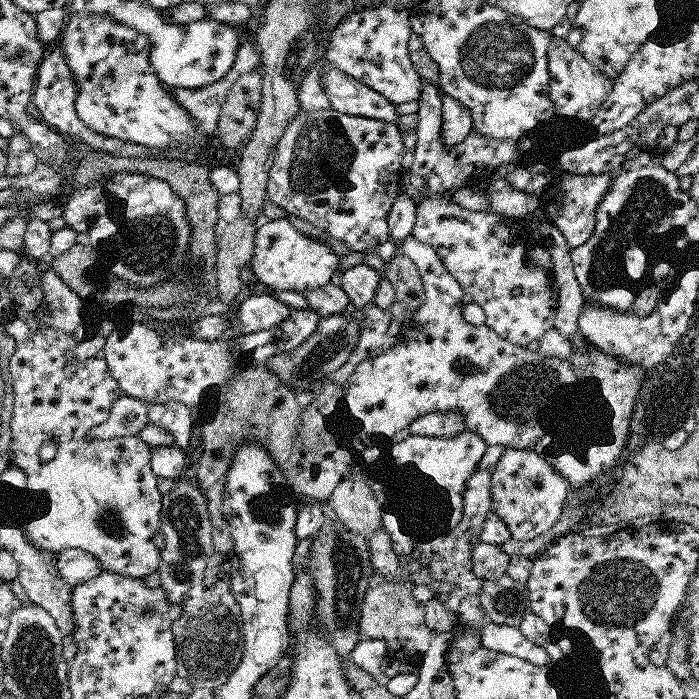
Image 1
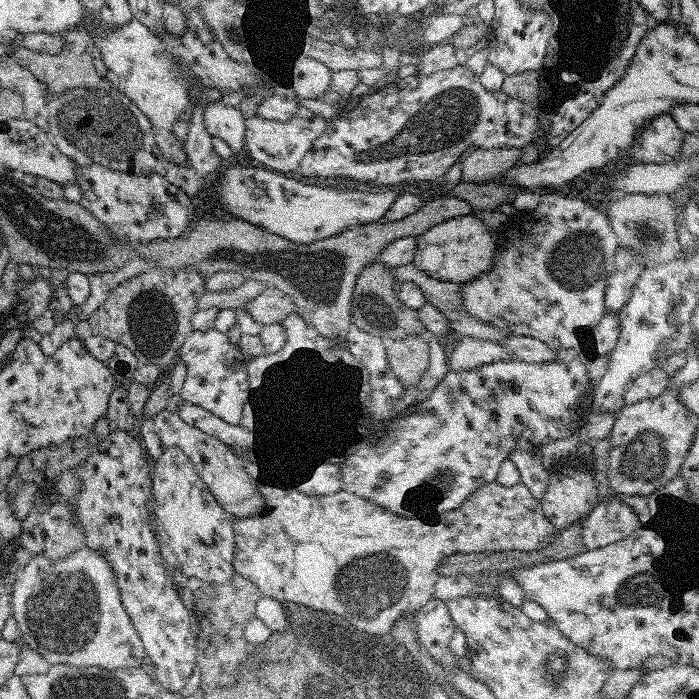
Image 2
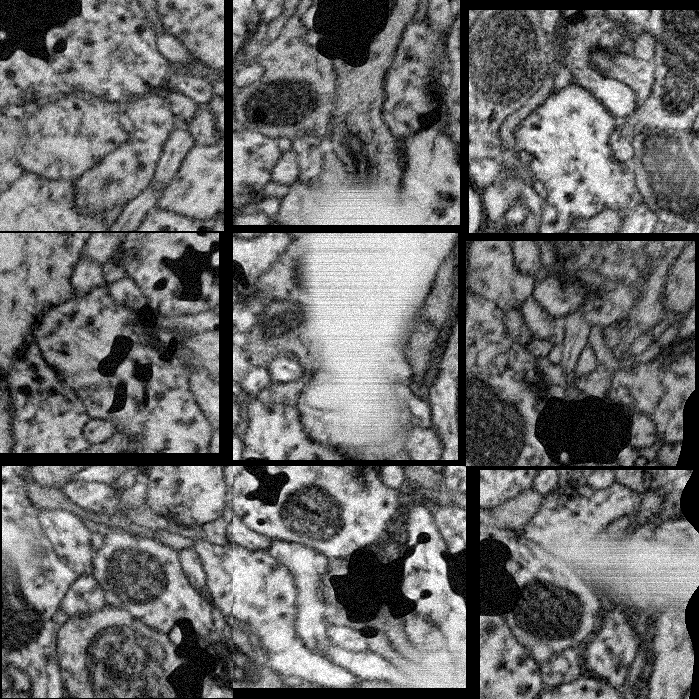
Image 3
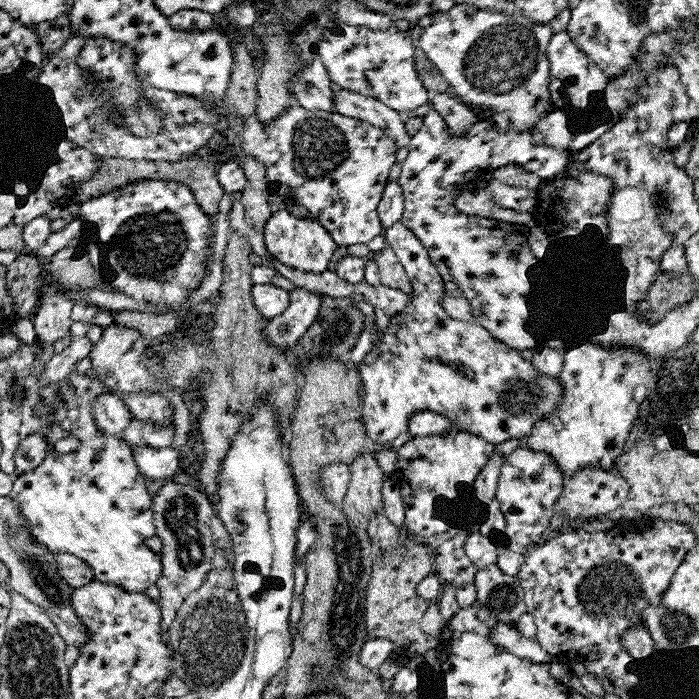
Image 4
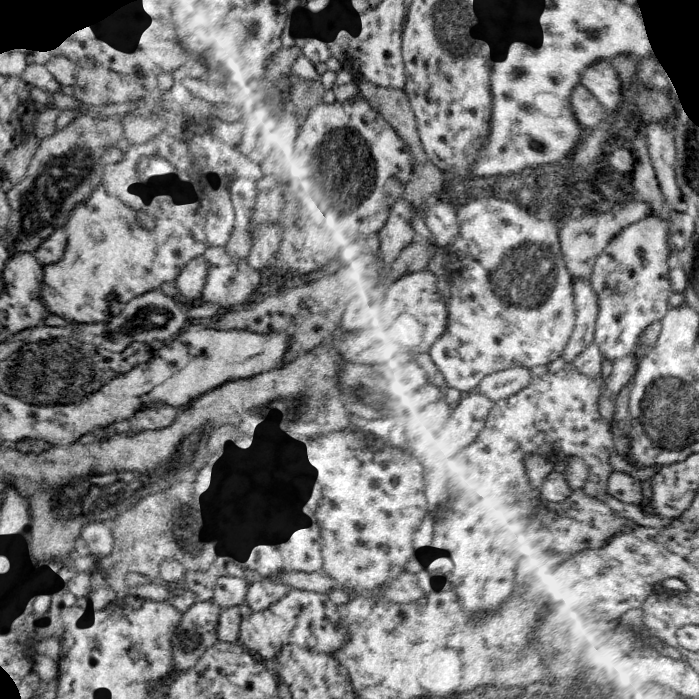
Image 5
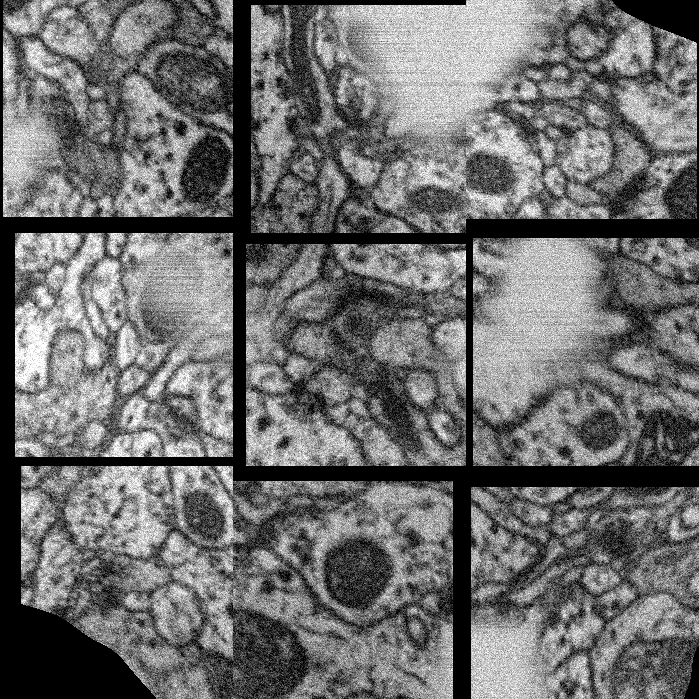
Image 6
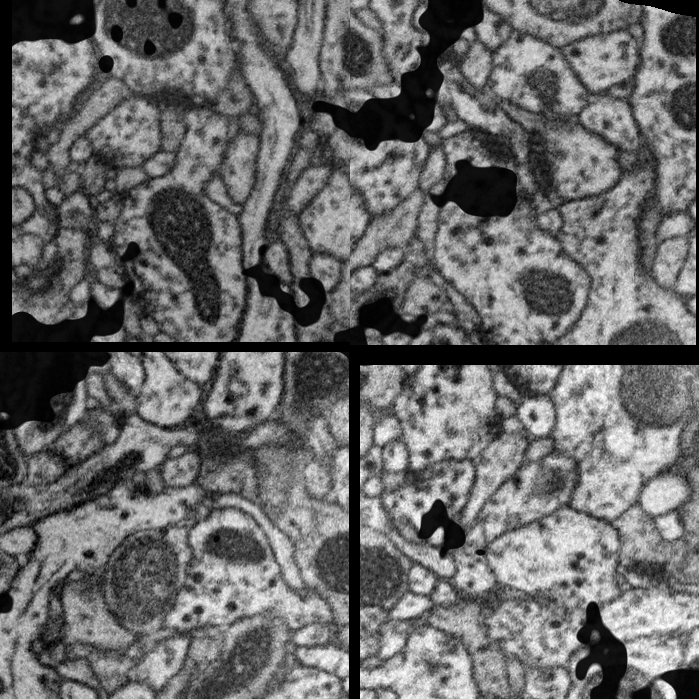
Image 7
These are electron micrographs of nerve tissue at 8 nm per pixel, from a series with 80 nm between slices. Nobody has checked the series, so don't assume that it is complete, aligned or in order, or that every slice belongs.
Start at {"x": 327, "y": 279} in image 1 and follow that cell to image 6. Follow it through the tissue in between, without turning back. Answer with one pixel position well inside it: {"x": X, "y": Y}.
{"x": 498, "y": 380}

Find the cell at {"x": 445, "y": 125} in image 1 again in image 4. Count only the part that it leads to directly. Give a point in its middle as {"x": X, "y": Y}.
{"x": 459, "y": 118}

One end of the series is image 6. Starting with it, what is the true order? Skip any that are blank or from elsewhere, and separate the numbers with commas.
6, 7, 2, 3, 5, 4, 1

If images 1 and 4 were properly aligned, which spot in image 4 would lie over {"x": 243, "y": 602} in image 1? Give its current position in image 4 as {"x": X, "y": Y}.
{"x": 247, "y": 608}

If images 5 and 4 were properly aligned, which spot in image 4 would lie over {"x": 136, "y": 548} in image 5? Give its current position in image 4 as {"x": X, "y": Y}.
{"x": 401, "y": 613}

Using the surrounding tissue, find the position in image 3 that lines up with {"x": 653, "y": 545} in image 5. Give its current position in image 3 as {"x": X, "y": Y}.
{"x": 12, "y": 478}

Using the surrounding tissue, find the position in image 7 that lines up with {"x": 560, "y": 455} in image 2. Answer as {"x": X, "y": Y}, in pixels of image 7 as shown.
{"x": 534, "y": 170}

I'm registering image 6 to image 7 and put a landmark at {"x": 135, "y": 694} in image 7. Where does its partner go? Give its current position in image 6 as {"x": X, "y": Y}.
{"x": 64, "y": 33}

